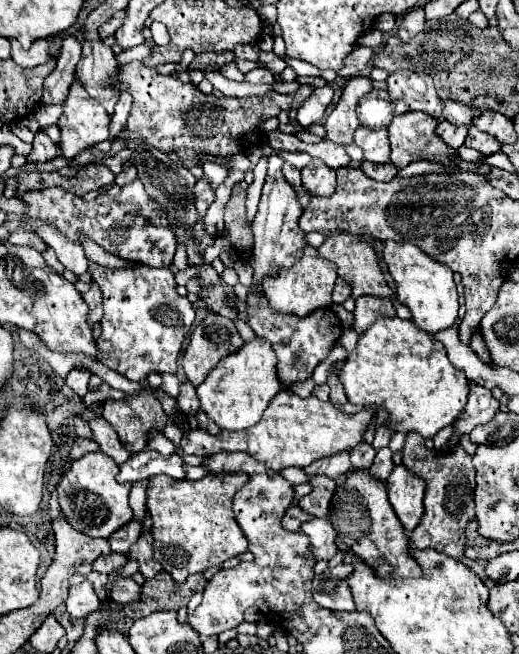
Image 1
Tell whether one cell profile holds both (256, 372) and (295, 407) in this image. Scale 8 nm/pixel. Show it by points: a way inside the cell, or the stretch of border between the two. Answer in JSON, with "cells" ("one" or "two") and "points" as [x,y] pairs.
{"cells":"two","points":[[222,429],[240,432],[258,424],[273,398],[283,388]]}

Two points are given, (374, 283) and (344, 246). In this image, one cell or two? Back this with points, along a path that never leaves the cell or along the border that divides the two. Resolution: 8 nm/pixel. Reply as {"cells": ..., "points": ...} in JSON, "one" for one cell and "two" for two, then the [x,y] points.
{"cells":"one","points":[[359,266]]}

